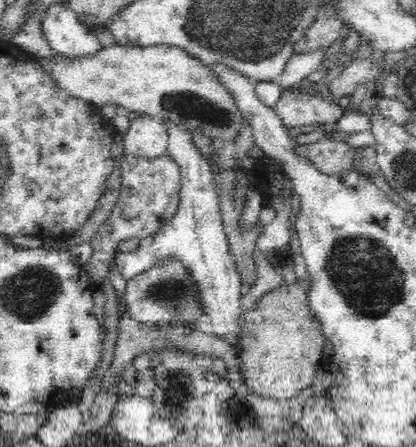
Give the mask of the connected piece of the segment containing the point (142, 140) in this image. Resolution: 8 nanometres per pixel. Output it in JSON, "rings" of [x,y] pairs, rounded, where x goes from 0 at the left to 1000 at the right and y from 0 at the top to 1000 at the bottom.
{"rings":[[[341,255],[317,268],[310,289],[291,306],[296,331],[313,345],[353,356],[401,345],[404,293],[394,266]]]}

